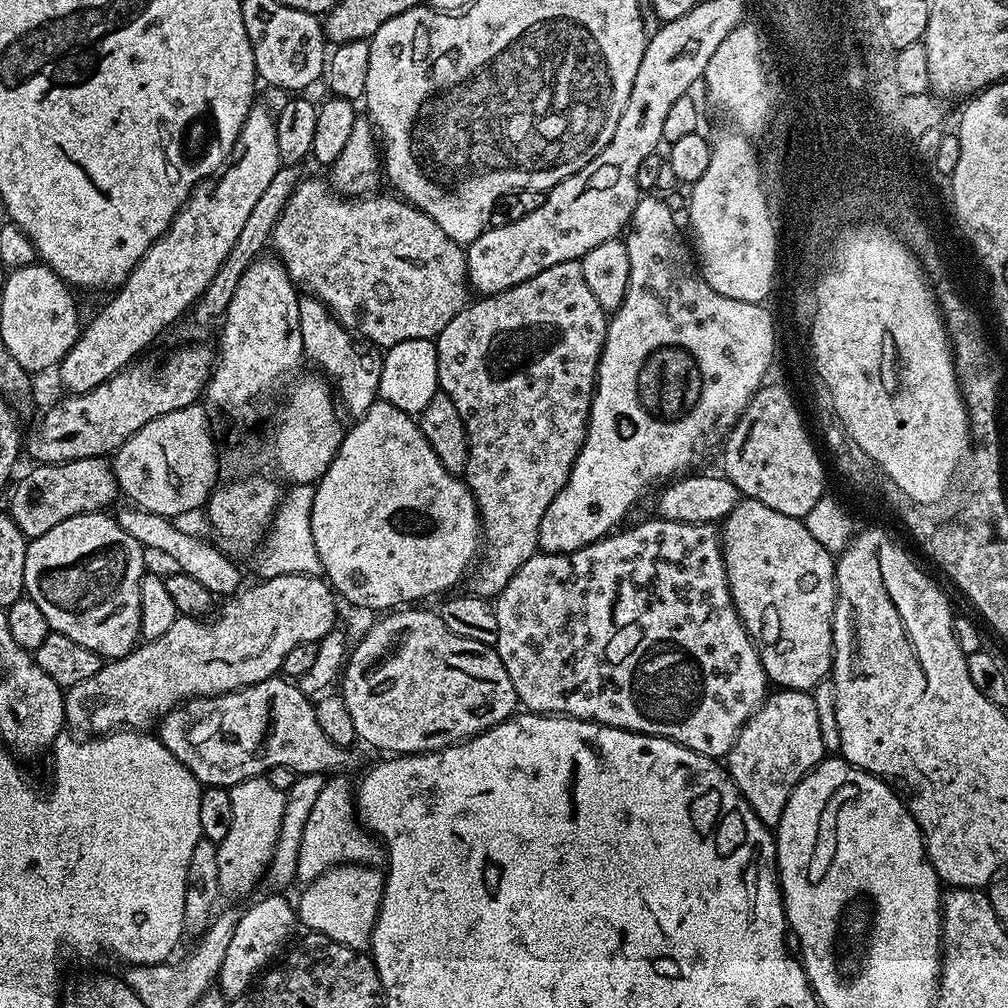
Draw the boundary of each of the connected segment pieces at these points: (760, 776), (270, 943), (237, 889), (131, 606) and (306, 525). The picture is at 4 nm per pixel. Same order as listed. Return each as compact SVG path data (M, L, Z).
M781 688L773 691L760 705L757 712L742 726L736 735L734 746L726 757L726 771L736 783L736 788L744 795L744 800L754 810L756 817L770 830L775 829L782 818L782 810L786 810L786 802L790 802L790 794L794 786L820 765L825 759L826 749L822 742L822 729L818 727L818 710L814 707L811 692L799 692L793 688Z
M284 894L276 895L280 896L266 896L262 900L256 901L249 909L246 908L238 926L236 926L234 938L230 946L227 947L226 958L223 959L218 979L218 990L229 1001L235 1002L241 999L257 983L261 973L285 951L284 943L288 939L290 939L289 941L293 939L292 931L298 928L297 909L294 907L293 901L288 901Z
M252 777L229 789L234 811L233 825L218 848L219 884L223 893L246 894L268 870L276 848L282 818L285 814L285 793L274 789L267 777Z
M104 510L78 514L74 518L66 518L62 522L58 522L58 526L54 526L54 530L46 530L46 534L33 536L28 540L26 570L24 571L24 591L27 599L33 600L38 606L38 610L42 610L42 614L46 617L46 622L51 631L58 634L66 634L66 638L78 642L78 646L86 646L86 650L94 650L101 658L119 658L137 647L138 641L141 639L140 579L142 579L146 571L144 556L146 556L146 549L137 540L130 538L130 534L126 534L126 530L122 530L122 526L118 526L115 515L109 514Z
M293 484L283 493L267 537L254 556L256 568L263 579L269 580L275 576L321 575L318 550L314 547L314 530L310 528L310 512L314 506L315 493L315 487L311 484Z

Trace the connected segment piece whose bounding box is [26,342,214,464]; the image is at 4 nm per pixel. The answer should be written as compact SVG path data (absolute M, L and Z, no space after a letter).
M192 342L189 348L180 348L172 352L164 360L161 368L153 372L143 372L137 366L129 366L116 376L110 377L106 384L94 386L89 392L77 392L65 395L40 420L40 428L36 428L26 436L26 452L33 456L36 464L65 464L67 460L78 458L107 457L121 448L146 422L154 418L162 418L162 414L170 414L174 410L182 410L186 406L197 403L205 395L208 380L214 367L214 352L200 342Z

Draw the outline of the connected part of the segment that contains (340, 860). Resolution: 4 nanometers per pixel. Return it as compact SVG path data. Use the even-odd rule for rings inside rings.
M340 778L325 779L322 794L318 794L318 799L310 809L310 818L306 818L306 830L302 830L302 846L298 846L296 880L304 886L340 865L372 866L377 863L375 861L377 845L356 815L353 785L336 779Z

